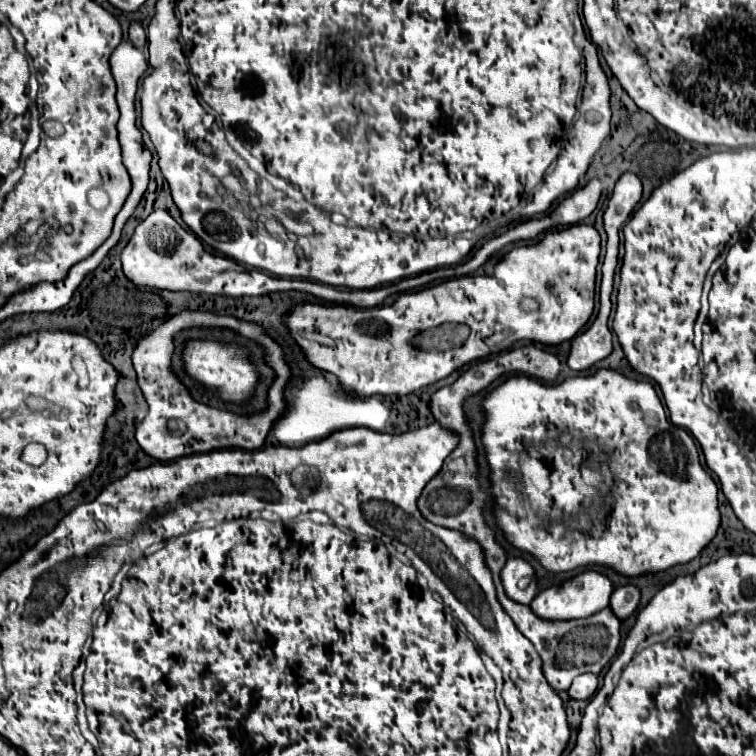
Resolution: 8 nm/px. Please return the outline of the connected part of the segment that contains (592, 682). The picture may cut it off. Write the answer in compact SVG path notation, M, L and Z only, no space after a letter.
M583 674L583 676L577 676L573 680L567 694L573 700L587 700L595 694L595 690L597 690L597 676L595 674Z

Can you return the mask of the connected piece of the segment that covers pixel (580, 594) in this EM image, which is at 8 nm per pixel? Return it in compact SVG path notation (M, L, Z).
M585 570L573 580L563 582L561 586L551 586L541 590L533 598L529 608L533 614L537 614L543 620L579 620L579 618L589 618L601 612L603 608L607 608L611 592L613 592L613 584L609 582L609 578L605 578L597 570Z

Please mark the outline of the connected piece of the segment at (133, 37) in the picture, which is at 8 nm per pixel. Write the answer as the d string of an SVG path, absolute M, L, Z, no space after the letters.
M133 22L133 24L129 26L129 40L131 40L137 48L143 48L143 46L145 46L147 36L145 36L145 30L141 28L139 22Z

